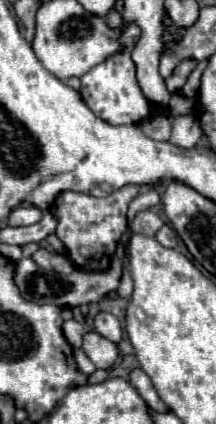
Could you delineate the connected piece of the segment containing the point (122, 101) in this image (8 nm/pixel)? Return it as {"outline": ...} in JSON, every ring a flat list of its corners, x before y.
{"outline":[[136,24,124,26,124,28,120,30,120,38,118,38,118,42,122,44,122,52,112,54,112,56,106,58,102,64,94,66,90,72,86,72,86,74,82,76,80,94,82,94,84,102,88,104,88,108,90,108,98,118,102,118,102,120,108,122,108,124,138,124,138,122,148,120,148,118,152,118,154,114,158,114,158,110,164,110,164,108,158,108,154,102,150,102,150,100,142,94,140,86,138,86,138,80,136,80,136,64,134,64,134,60,132,60,132,50,134,50,134,46,138,44,138,40,140,40,140,28,138,28]]}

